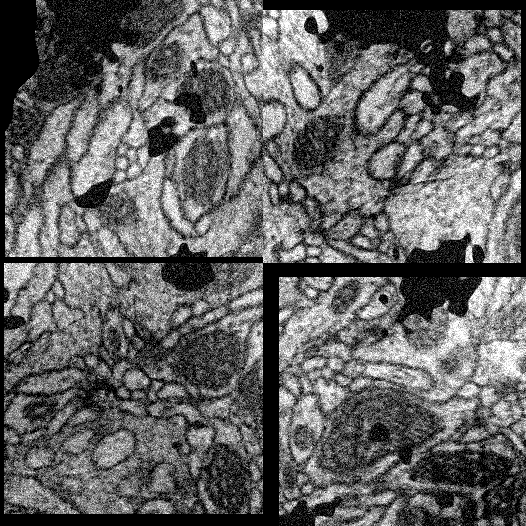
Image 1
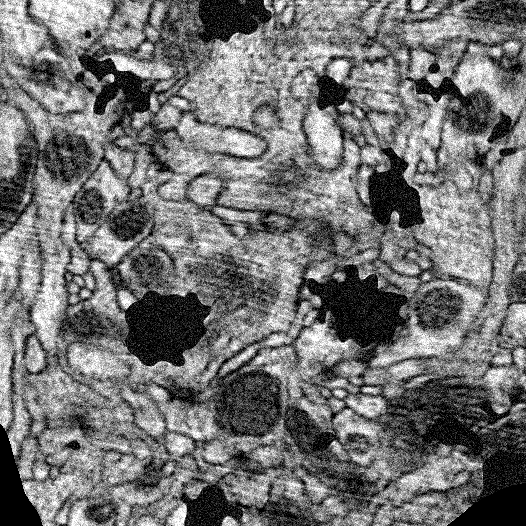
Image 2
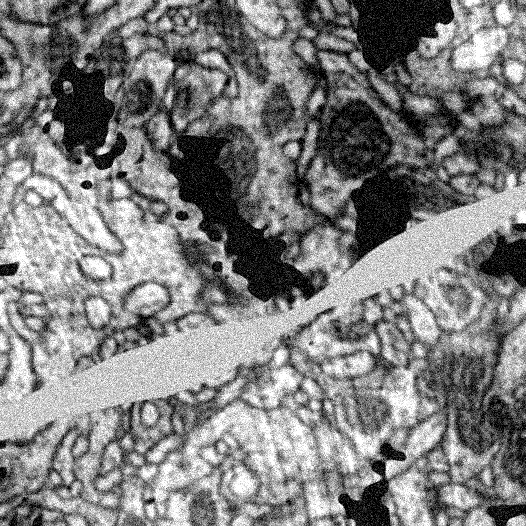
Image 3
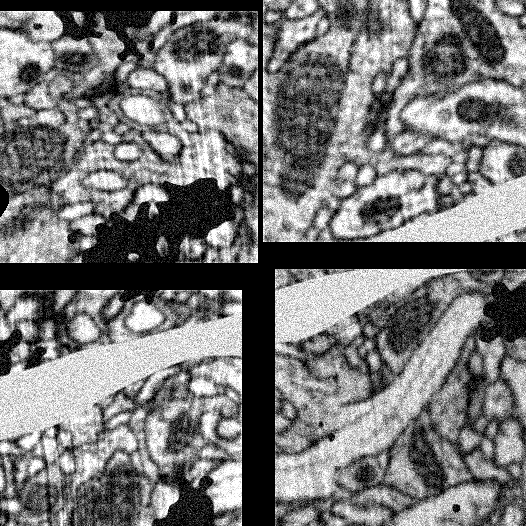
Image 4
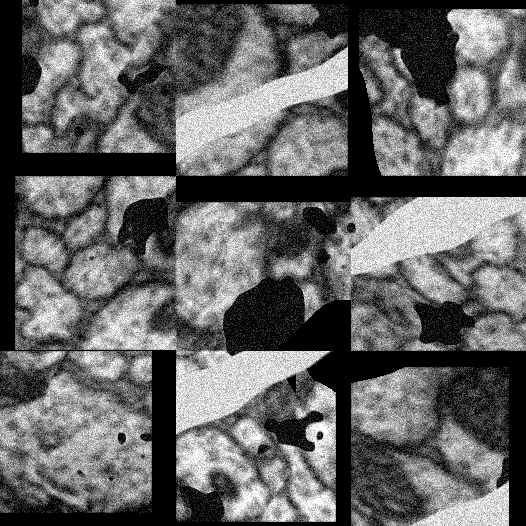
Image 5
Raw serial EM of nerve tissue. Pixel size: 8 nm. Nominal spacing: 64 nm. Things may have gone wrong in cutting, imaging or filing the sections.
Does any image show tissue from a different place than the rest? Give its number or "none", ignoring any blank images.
5

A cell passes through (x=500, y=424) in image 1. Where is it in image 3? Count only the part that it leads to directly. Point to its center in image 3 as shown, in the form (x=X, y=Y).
(x=454, y=495)

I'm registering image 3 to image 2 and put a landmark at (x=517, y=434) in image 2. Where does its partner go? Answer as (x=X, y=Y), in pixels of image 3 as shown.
(x=518, y=462)

